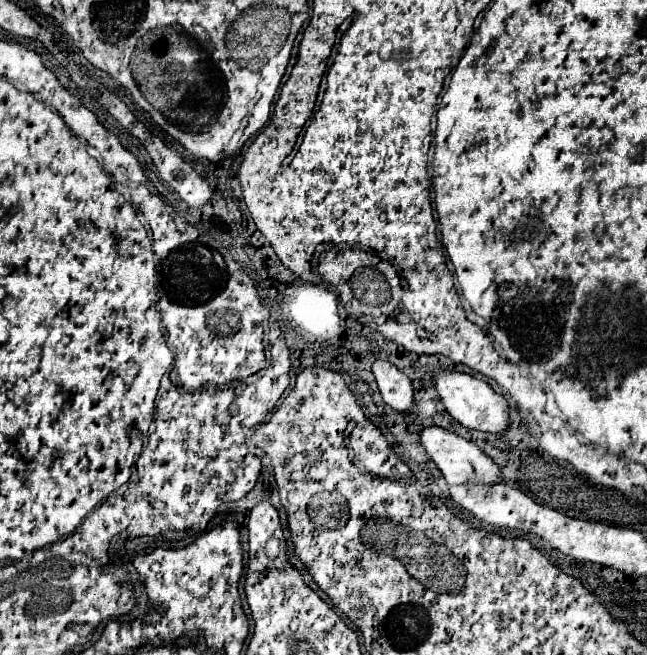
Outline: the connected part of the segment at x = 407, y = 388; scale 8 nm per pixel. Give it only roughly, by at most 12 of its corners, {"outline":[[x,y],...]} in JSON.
{"outline":[[377,360],[373,374],[385,404],[413,410],[413,386],[391,362]]}

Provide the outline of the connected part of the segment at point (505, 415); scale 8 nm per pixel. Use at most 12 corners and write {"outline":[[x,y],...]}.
{"outline":[[435,372],[445,410],[465,428],[509,430],[509,404],[487,382]]}

